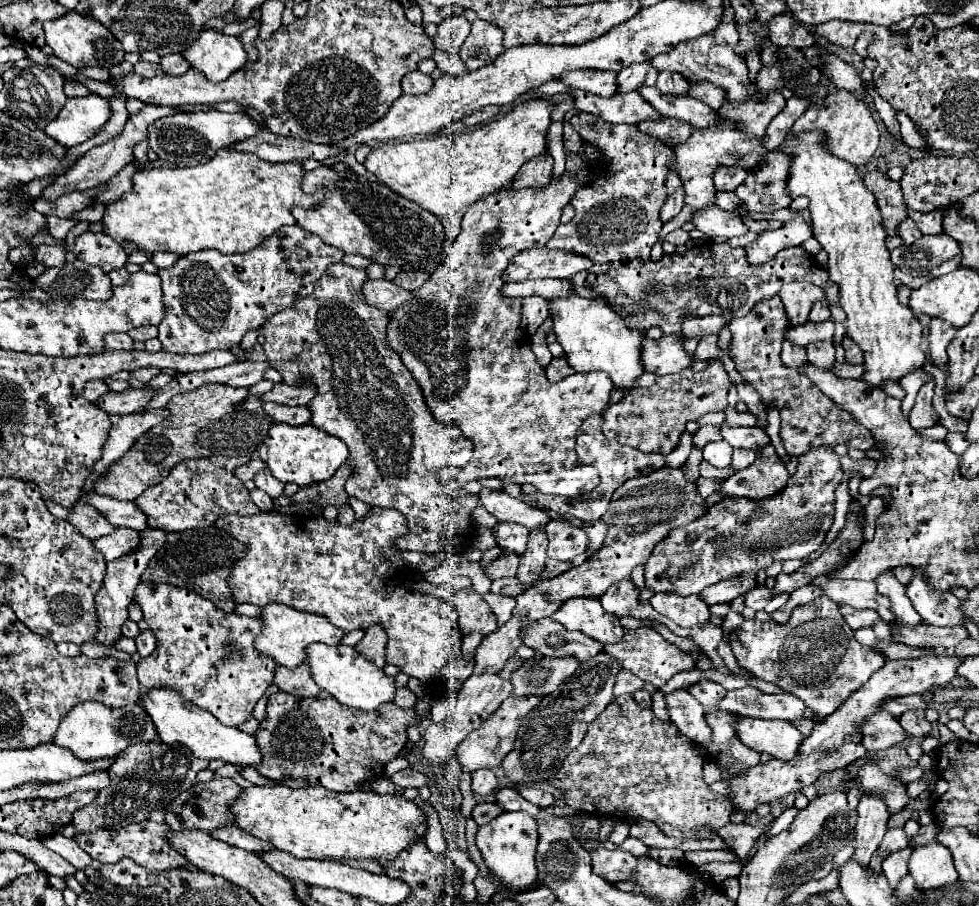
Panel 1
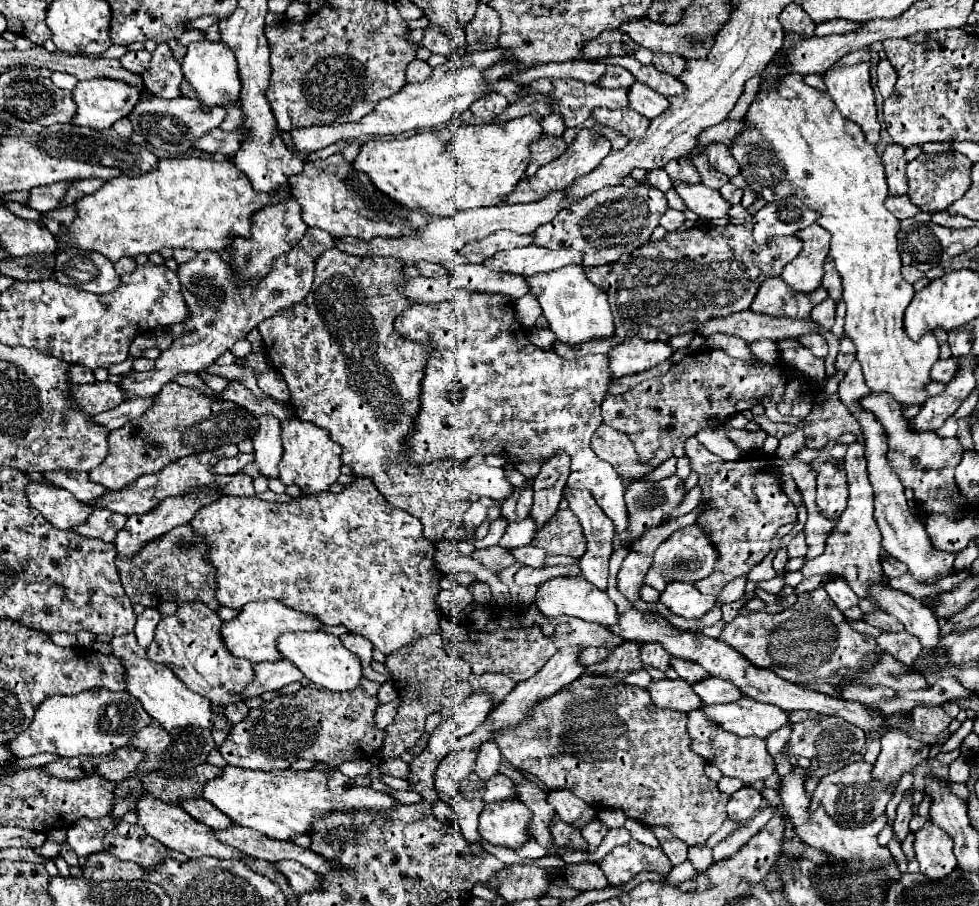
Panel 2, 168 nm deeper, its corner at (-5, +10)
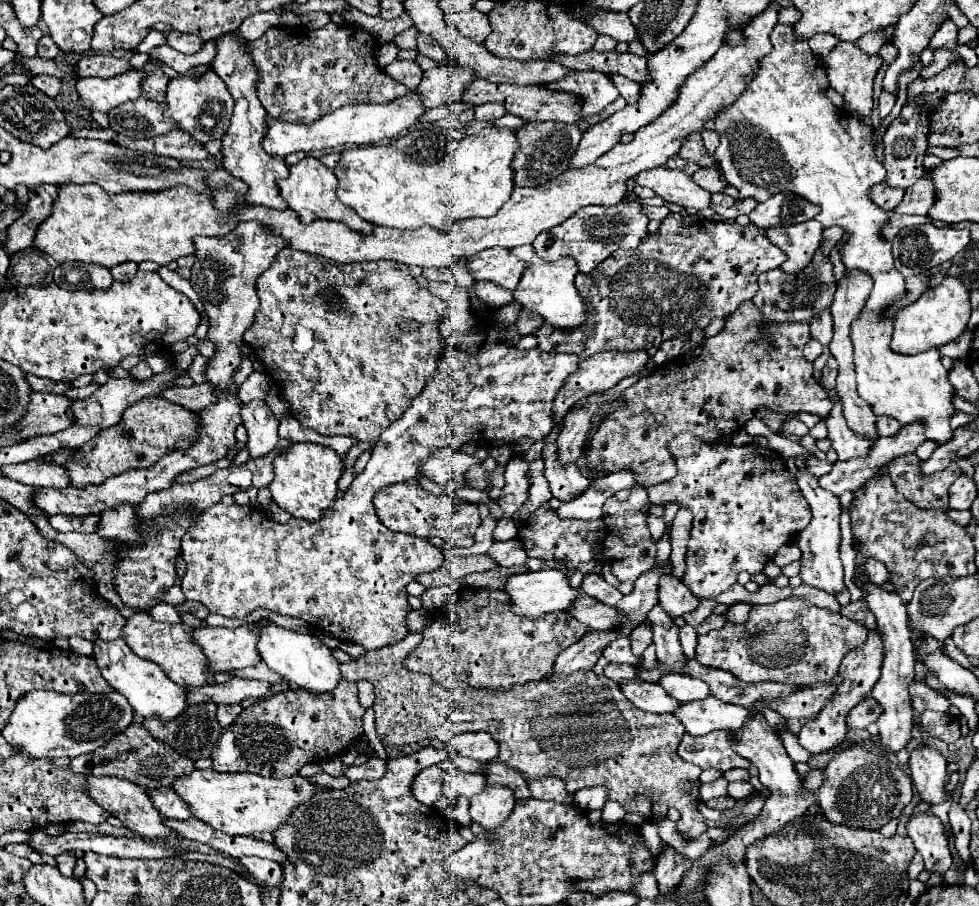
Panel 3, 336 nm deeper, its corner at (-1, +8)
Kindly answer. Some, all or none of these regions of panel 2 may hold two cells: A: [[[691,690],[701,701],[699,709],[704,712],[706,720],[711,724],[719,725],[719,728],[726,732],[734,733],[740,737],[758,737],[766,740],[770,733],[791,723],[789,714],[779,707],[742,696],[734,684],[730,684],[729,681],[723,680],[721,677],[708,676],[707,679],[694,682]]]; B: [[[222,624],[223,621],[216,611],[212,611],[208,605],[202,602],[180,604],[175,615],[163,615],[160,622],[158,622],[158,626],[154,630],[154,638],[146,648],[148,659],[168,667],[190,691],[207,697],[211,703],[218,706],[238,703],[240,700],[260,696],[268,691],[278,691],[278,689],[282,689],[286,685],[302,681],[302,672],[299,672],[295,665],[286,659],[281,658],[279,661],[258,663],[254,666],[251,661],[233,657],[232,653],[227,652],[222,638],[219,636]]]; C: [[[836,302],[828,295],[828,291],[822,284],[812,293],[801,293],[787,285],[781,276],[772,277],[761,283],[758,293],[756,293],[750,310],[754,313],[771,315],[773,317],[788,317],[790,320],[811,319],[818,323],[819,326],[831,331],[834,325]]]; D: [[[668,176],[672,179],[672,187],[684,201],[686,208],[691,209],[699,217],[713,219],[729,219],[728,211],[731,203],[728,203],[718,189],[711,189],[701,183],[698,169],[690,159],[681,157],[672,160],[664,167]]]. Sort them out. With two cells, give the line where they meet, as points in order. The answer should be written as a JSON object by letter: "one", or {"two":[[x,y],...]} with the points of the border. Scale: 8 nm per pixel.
{"A":{"two":[[743,697],[734,702],[701,704]]},"B":{"two":[[255,666],[253,668],[253,676],[239,695],[241,699]]},"C":{"two":[[829,296],[811,309],[809,317]]},"D":{"two":[[672,180],[682,180],[692,184],[700,182]]}}

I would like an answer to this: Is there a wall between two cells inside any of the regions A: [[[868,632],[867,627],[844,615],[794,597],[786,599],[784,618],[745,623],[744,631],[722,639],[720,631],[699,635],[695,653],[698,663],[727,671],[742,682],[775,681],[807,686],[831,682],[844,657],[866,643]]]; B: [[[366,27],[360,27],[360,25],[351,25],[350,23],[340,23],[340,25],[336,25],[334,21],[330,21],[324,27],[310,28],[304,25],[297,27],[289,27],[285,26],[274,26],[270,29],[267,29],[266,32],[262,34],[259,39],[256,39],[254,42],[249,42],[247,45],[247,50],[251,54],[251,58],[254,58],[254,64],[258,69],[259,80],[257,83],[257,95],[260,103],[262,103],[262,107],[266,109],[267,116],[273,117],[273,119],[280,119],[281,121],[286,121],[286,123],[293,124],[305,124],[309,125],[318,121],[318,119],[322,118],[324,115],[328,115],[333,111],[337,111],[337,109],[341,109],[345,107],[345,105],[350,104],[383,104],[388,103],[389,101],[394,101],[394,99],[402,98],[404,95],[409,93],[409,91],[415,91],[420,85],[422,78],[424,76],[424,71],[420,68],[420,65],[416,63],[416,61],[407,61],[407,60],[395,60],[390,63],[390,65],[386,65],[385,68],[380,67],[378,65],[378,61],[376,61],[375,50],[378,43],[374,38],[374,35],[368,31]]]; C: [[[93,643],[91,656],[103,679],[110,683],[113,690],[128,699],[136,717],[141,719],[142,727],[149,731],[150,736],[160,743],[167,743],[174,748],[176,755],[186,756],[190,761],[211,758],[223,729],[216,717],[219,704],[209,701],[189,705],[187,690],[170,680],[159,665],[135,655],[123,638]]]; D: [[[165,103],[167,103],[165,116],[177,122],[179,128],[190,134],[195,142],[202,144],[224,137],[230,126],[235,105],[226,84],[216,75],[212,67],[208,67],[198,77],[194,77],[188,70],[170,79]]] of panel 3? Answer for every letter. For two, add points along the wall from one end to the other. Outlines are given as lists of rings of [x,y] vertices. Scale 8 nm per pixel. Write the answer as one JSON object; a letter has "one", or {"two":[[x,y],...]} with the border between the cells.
{"A":"one","B":{"two":[[383,68],[385,72],[401,82],[409,90]]},"C":{"two":[[189,705],[174,718],[165,722],[154,715],[141,719]]},"D":"one"}

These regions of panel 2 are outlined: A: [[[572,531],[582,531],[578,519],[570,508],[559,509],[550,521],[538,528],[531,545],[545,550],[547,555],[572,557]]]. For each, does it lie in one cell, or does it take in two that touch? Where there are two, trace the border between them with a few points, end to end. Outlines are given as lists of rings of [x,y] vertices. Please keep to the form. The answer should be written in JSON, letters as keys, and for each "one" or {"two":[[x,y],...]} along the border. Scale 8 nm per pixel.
{"A":"one"}

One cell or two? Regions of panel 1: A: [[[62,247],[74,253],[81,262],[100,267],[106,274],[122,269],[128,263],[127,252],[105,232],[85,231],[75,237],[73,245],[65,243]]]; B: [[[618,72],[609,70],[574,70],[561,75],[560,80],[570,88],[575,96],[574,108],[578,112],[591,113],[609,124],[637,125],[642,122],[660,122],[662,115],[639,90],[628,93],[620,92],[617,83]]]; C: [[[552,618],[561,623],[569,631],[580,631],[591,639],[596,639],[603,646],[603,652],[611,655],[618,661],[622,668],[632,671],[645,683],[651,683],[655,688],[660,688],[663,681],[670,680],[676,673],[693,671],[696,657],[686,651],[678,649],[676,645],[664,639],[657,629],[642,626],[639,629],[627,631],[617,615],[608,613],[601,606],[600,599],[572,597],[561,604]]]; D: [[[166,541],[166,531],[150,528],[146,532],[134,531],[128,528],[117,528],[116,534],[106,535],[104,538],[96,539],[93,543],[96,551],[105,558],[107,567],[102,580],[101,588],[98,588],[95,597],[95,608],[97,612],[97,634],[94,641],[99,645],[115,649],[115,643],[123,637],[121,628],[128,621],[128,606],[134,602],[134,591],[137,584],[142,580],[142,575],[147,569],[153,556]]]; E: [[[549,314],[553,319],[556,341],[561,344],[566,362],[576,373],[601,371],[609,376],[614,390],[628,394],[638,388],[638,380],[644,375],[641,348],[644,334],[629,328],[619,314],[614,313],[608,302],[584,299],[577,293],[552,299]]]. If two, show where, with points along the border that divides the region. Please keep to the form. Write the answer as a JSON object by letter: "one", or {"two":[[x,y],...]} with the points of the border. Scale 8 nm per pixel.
{"A":"one","B":{"two":[[570,88],[578,88],[606,97],[620,92]]},"C":{"two":[[628,631],[622,641],[608,643],[603,646]]},"D":{"two":[[140,532],[142,544],[138,549],[123,557],[107,562]]},"E":"one"}

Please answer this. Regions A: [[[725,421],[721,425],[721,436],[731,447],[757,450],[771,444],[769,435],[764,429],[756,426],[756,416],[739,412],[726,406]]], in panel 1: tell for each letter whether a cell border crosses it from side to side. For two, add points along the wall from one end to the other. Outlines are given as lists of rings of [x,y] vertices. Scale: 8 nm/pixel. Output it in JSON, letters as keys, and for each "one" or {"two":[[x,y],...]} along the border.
{"A":{"two":[[722,425],[739,426],[755,426]]}}

